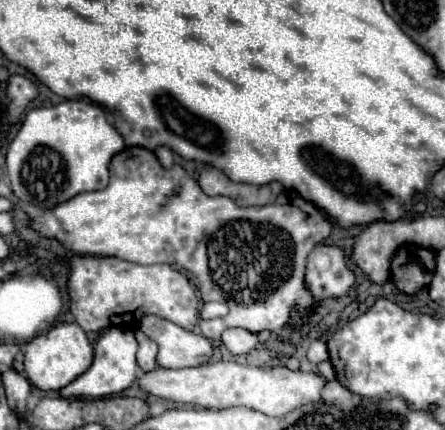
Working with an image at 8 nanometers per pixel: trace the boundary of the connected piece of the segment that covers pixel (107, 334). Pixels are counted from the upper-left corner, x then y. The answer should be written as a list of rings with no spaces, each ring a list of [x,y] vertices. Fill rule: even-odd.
[[[106,328],[94,344],[92,366],[82,376],[78,376],[74,382],[64,386],[60,390],[60,396],[64,398],[104,398],[104,396],[126,390],[136,380],[136,370],[138,370],[136,350],[138,350],[138,340],[132,330]]]

